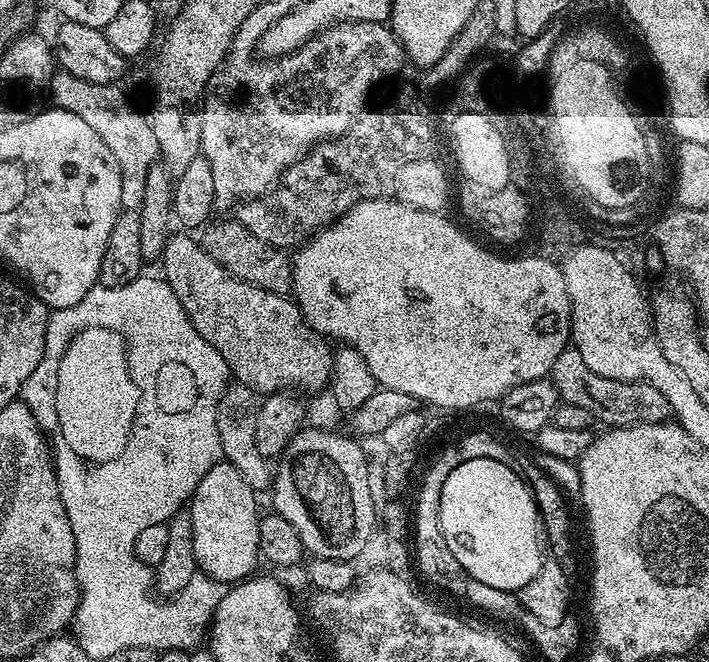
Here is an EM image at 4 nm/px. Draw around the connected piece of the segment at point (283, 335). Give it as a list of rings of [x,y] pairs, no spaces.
[[[184,230],[169,236],[162,257],[162,279],[170,286],[170,290],[174,290],[174,294],[178,294],[178,302],[182,302],[182,310],[186,310],[194,330],[198,330],[198,334],[202,334],[202,338],[206,338],[206,342],[210,342],[210,346],[214,346],[218,354],[222,354],[222,358],[228,363],[229,373],[257,394],[275,394],[281,390],[305,394],[304,392],[320,392],[323,388],[325,391],[332,378],[334,348],[304,321],[295,299],[262,290],[233,276],[204,249],[197,237],[195,240],[192,236],[195,235]]]

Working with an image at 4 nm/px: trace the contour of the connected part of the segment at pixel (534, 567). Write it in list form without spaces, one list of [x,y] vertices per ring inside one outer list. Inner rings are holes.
[[[475,464],[459,468],[451,478],[446,478],[442,486],[440,499],[440,525],[442,538],[446,538],[446,546],[450,546],[450,554],[458,558],[462,570],[478,582],[486,582],[486,586],[494,586],[494,590],[519,593],[520,589],[538,574],[546,556],[540,553],[542,548],[542,525],[538,519],[535,503],[529,499],[529,491],[522,491],[519,482],[506,474],[505,468],[489,464]]]

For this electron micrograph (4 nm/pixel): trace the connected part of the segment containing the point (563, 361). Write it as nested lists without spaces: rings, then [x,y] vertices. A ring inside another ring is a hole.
[[[571,346],[564,348],[562,354],[558,354],[550,373],[550,379],[563,403],[582,406],[582,410],[590,410],[593,418],[599,423],[601,420],[604,426],[629,428],[631,424],[662,424],[673,415],[670,402],[666,402],[666,397],[660,391],[654,390],[654,386],[634,380],[607,380],[602,378],[598,374],[594,374],[594,370],[590,370],[590,366],[586,366],[586,362],[582,362],[582,354],[578,354],[578,350]]]

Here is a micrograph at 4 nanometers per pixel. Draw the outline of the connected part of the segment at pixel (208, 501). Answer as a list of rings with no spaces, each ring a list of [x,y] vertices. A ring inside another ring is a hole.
[[[227,462],[213,463],[210,474],[195,486],[196,493],[190,497],[190,511],[197,569],[217,585],[231,586],[249,579],[257,571],[256,563],[262,560],[258,542],[262,512],[256,509],[257,493],[246,486],[242,474]]]

